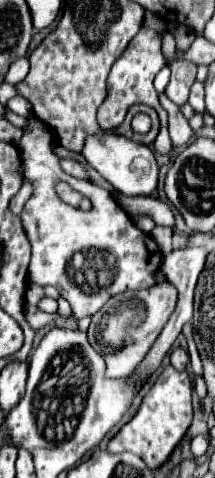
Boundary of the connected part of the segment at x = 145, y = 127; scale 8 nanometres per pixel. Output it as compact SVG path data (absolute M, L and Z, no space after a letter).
M139 113L131 121L131 127L134 132L145 134L151 129L151 120L148 115Z

